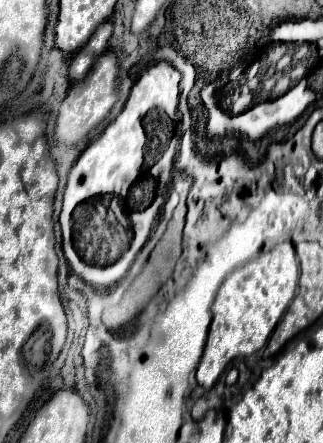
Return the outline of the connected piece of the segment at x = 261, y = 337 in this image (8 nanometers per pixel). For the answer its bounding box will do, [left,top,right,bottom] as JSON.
[196,241,300,389]

